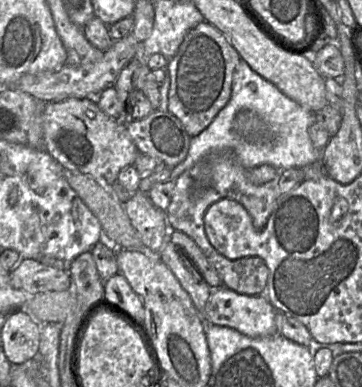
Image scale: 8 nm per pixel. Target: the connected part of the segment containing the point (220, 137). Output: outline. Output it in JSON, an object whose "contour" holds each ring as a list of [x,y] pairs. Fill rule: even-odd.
{"contour":[[[241,59],[233,74],[229,102],[206,129],[198,136],[191,138],[187,157],[172,168],[170,180],[174,181],[184,171],[212,153],[231,153],[248,170],[268,164],[278,169],[280,173],[287,169],[302,168],[305,165],[322,161],[322,151],[313,146],[309,136],[309,127],[313,122],[316,122],[313,112],[285,96],[274,84],[254,72]],[[241,110],[250,110],[265,122],[265,134],[256,141],[248,141],[234,130],[235,116]]]}

